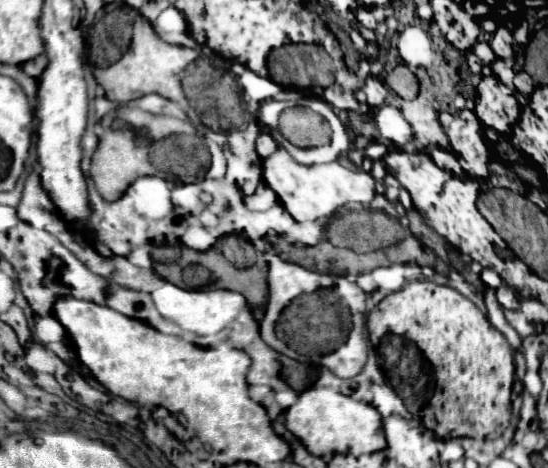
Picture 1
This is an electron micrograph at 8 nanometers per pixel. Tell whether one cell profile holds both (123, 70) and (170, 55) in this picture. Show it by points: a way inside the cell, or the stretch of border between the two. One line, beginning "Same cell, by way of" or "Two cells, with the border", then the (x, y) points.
Same cell, by way of (145, 70)

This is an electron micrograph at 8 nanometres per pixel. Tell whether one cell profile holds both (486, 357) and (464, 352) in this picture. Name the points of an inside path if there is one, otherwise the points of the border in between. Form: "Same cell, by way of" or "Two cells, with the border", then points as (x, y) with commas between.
Same cell, by way of (475, 354)

